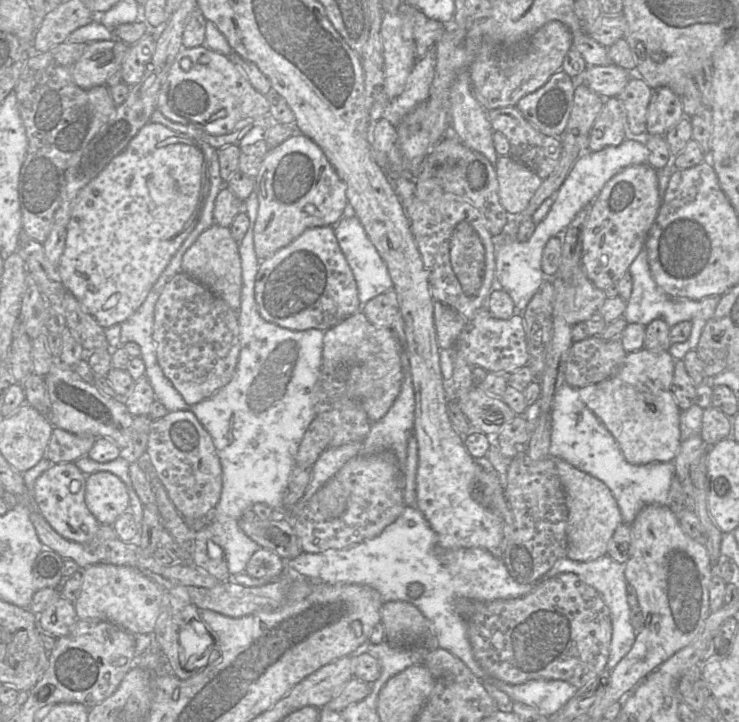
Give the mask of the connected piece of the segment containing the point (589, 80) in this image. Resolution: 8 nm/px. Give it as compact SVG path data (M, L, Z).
M615 64L606 66L588 66L580 75L574 79L575 88L579 84L586 85L593 92L605 98L617 97L626 87L631 78L630 72Z

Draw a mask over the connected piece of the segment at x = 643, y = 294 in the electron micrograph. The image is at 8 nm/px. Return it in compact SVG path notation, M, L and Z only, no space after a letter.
M645 248L639 252L635 260L630 265L628 272L632 277L633 289L632 294L626 303L623 317L628 324L638 323L644 326L647 326L655 319L663 319L670 328L682 321L691 322L692 329L689 338L685 342L671 344L669 348L669 353L675 360L683 359L688 351L696 349L703 328L708 320L713 316L721 295L712 295L701 300L674 299L666 295L657 286L653 279Z

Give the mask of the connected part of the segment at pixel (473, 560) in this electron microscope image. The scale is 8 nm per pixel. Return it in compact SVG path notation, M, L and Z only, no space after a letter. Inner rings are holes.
M405 506L398 518L374 538L344 549L330 549L322 553L303 552L294 559L285 559L284 561L286 563L285 573L294 573L328 584L367 585L380 593L383 602L401 600L414 604L432 624L437 638L437 646L460 658L480 680L488 678L489 675L473 655L466 622L456 612L456 601L461 598L478 601L513 599L524 596L537 587L534 583L521 584L515 581L501 558L495 557L483 548L438 550L435 532L421 511L412 506ZM413 583L419 583L423 587L422 594L415 599L412 599L408 593L408 589Z

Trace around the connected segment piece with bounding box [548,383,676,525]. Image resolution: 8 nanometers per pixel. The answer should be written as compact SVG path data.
M566 383L557 389L553 397L551 443L548 452L553 459L563 459L603 481L616 499L625 524L631 525L640 510L647 505L667 505L671 482L676 476L674 463L628 463L612 434L582 402L578 389Z

